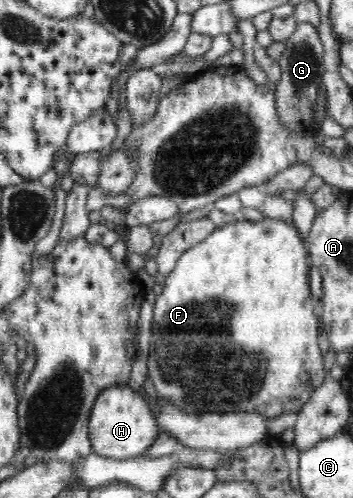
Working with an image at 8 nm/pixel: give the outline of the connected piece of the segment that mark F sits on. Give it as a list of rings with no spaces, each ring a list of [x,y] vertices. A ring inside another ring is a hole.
[[[264,217],[259,221],[243,219],[232,222],[232,224],[226,224],[226,226],[217,227],[203,242],[192,246],[180,255],[174,270],[165,276],[162,293],[157,296],[153,309],[151,336],[154,340],[150,340],[149,344],[148,367],[150,372],[148,374],[150,386],[154,382],[154,390],[156,390],[158,398],[165,398],[188,414],[197,414],[198,412],[202,414],[204,412],[218,413],[226,410],[230,412],[260,413],[269,418],[276,418],[276,416],[282,416],[282,414],[288,412],[300,412],[300,408],[308,402],[308,398],[312,396],[314,390],[318,389],[320,384],[328,377],[326,376],[326,369],[322,365],[324,361],[322,361],[322,350],[320,349],[320,342],[318,342],[319,320],[314,314],[316,302],[312,300],[312,294],[310,293],[308,281],[310,261],[306,246],[305,240],[300,237],[300,233],[298,233],[298,229],[293,225],[293,222],[270,220]],[[212,336],[216,336],[216,340],[220,338],[220,344],[214,344],[214,352],[208,350],[208,346],[210,346],[208,342],[212,340]]]

